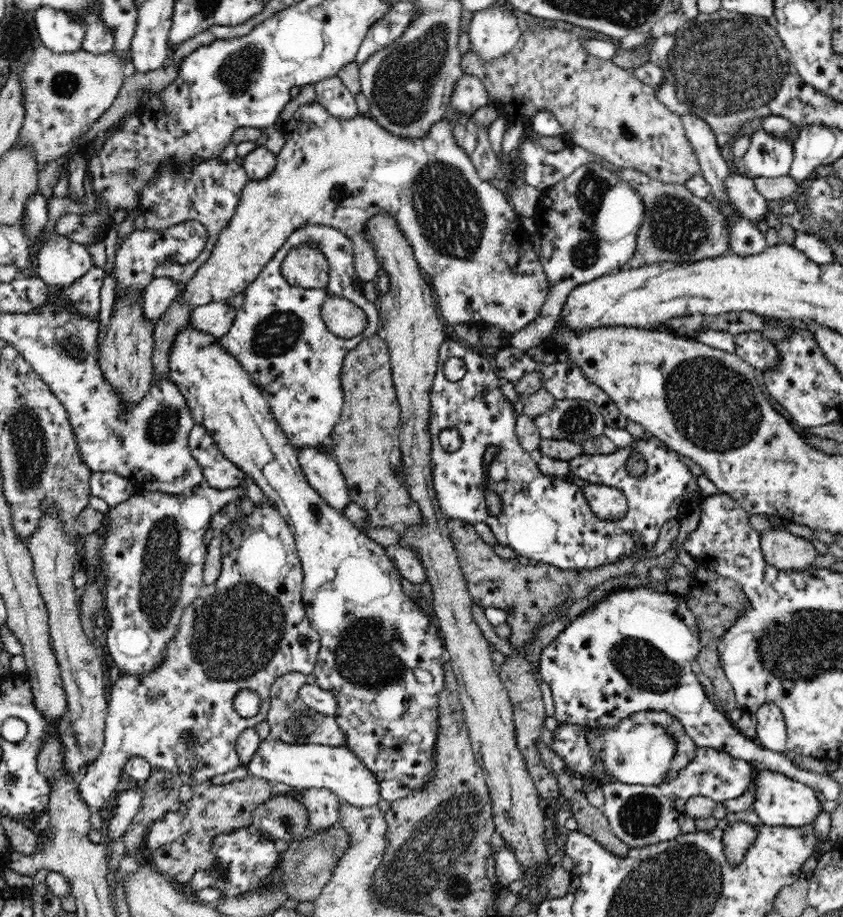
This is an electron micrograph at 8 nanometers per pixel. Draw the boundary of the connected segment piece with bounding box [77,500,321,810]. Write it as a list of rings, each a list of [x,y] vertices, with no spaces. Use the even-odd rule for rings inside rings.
[[[270,500],[256,504],[250,515],[240,515],[239,518],[222,533],[222,572],[218,576],[218,580],[214,584],[208,586],[205,584],[200,588],[198,598],[194,598],[194,602],[185,608],[182,618],[180,618],[180,628],[176,632],[176,636],[172,638],[172,642],[166,648],[164,660],[160,662],[160,666],[156,666],[154,670],[144,672],[144,674],[121,674],[119,678],[111,686],[110,702],[108,704],[108,712],[105,718],[104,744],[100,756],[96,758],[96,762],[92,762],[90,766],[86,765],[78,779],[77,793],[79,797],[89,806],[91,810],[101,810],[108,802],[108,798],[115,793],[116,786],[122,778],[122,774],[126,772],[125,766],[128,758],[142,758],[148,762],[148,765],[157,770],[166,770],[174,775],[180,776],[184,783],[190,786],[198,786],[206,779],[212,779],[219,774],[226,774],[241,766],[238,753],[236,750],[237,740],[248,728],[254,728],[256,724],[267,720],[268,712],[271,706],[271,686],[278,677],[283,677],[287,672],[302,672],[302,674],[313,674],[317,654],[320,648],[320,639],[317,630],[312,628],[310,620],[307,619],[307,611],[303,603],[301,595],[303,586],[303,570],[301,560],[295,545],[293,532],[290,530],[288,523],[282,518],[282,515],[273,507]],[[300,638],[307,638],[305,643]],[[240,689],[250,689],[256,692],[261,699],[260,712],[252,718],[244,718],[233,710],[233,700]]]

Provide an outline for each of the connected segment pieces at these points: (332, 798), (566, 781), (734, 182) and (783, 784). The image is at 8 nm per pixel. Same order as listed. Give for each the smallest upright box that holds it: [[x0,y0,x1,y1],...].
[[301,786,341,834],[557,772,630,857],[726,173,768,227],[752,769,823,828]]

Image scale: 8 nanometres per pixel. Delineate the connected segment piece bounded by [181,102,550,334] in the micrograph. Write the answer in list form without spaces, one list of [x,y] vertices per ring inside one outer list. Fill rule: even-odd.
[[[318,102],[300,105],[300,108],[294,112],[292,118],[282,123],[281,129],[284,133],[285,143],[282,150],[276,155],[276,168],[274,168],[266,178],[262,178],[262,180],[248,180],[242,190],[242,194],[240,194],[240,200],[238,206],[236,206],[234,217],[230,219],[228,226],[226,226],[223,233],[219,235],[218,241],[213,247],[209,258],[205,264],[200,266],[195,272],[196,274],[190,278],[190,281],[181,285],[181,287],[184,288],[181,300],[187,302],[187,305],[193,309],[197,306],[204,306],[210,302],[228,300],[238,294],[245,293],[247,287],[261,274],[261,270],[272,260],[276,252],[280,251],[280,248],[284,246],[286,240],[288,240],[296,230],[300,230],[300,228],[312,224],[330,226],[332,229],[340,230],[340,232],[346,234],[346,237],[351,238],[354,244],[354,266],[357,276],[364,282],[378,280],[382,270],[376,253],[364,232],[364,224],[366,224],[368,219],[380,215],[381,213],[390,213],[392,218],[396,219],[396,223],[398,223],[398,227],[400,227],[402,235],[408,238],[414,250],[416,263],[424,270],[426,278],[430,282],[433,290],[436,291],[434,294],[438,297],[441,317],[444,323],[452,324],[452,326],[460,322],[474,326],[484,326],[488,323],[502,329],[505,334],[514,334],[518,332],[518,330],[528,326],[528,324],[540,314],[540,309],[550,290],[550,282],[539,260],[539,254],[530,249],[530,235],[521,227],[520,216],[518,216],[514,208],[510,206],[506,196],[502,194],[501,190],[490,185],[489,181],[485,181],[479,177],[468,153],[456,144],[455,138],[453,137],[453,128],[451,127],[452,123],[455,123],[453,122],[453,118],[448,116],[448,118],[442,118],[440,122],[436,122],[436,124],[430,128],[430,132],[424,134],[424,138],[400,138],[395,134],[390,134],[368,115],[359,114],[354,118],[348,118],[348,120],[345,118],[339,119],[338,117],[332,116]]]

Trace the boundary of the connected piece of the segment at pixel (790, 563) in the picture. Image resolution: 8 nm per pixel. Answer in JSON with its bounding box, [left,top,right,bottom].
[760,526,819,571]

